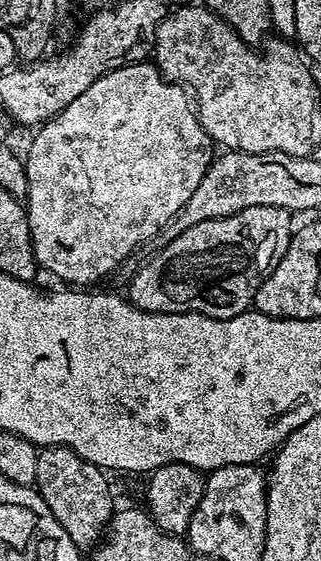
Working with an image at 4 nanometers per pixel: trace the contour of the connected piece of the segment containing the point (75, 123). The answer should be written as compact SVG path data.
M151 61L130 63L121 69L113 69L113 73L105 73L105 77L97 77L97 81L93 81L93 85L89 85L89 89L81 93L81 97L76 97L70 105L65 105L61 113L57 113L47 123L42 124L32 135L35 136L31 139L31 148L28 149L27 155L25 154L27 169L25 206L35 261L42 270L44 267L49 274L56 275L63 282L60 284L70 285L75 289L87 289L92 285L99 285L106 275L113 274L142 243L149 242L154 235L156 238L162 232L163 226L179 212L181 205L189 201L189 196L193 194L193 189L197 189L201 177L205 177L207 166L211 164L213 158L213 151L210 151L212 148L193 106L192 96L180 84L170 83Z

